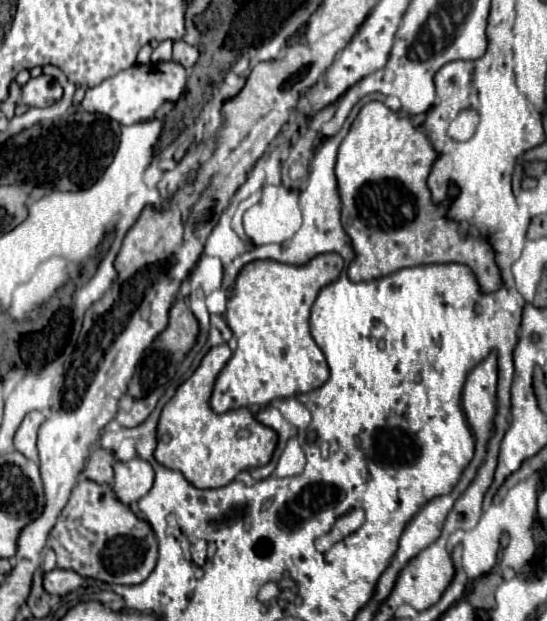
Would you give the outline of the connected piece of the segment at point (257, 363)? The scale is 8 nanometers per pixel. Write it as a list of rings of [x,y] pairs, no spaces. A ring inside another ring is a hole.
[[[318,254],[300,266],[284,264],[284,262],[276,262],[276,260],[254,260],[254,262],[248,262],[240,270],[236,284],[230,288],[232,292],[226,300],[226,312],[222,314],[222,318],[226,320],[228,328],[232,330],[238,346],[214,382],[214,390],[212,390],[212,398],[210,398],[210,408],[214,412],[220,414],[226,410],[236,410],[236,408],[252,406],[252,404],[266,406],[272,400],[292,398],[296,394],[310,392],[310,390],[318,388],[322,382],[326,382],[328,364],[324,360],[322,350],[316,346],[314,338],[310,336],[308,318],[310,318],[310,308],[312,308],[320,288],[334,282],[338,278],[342,266],[344,266],[344,262],[338,254]]]

